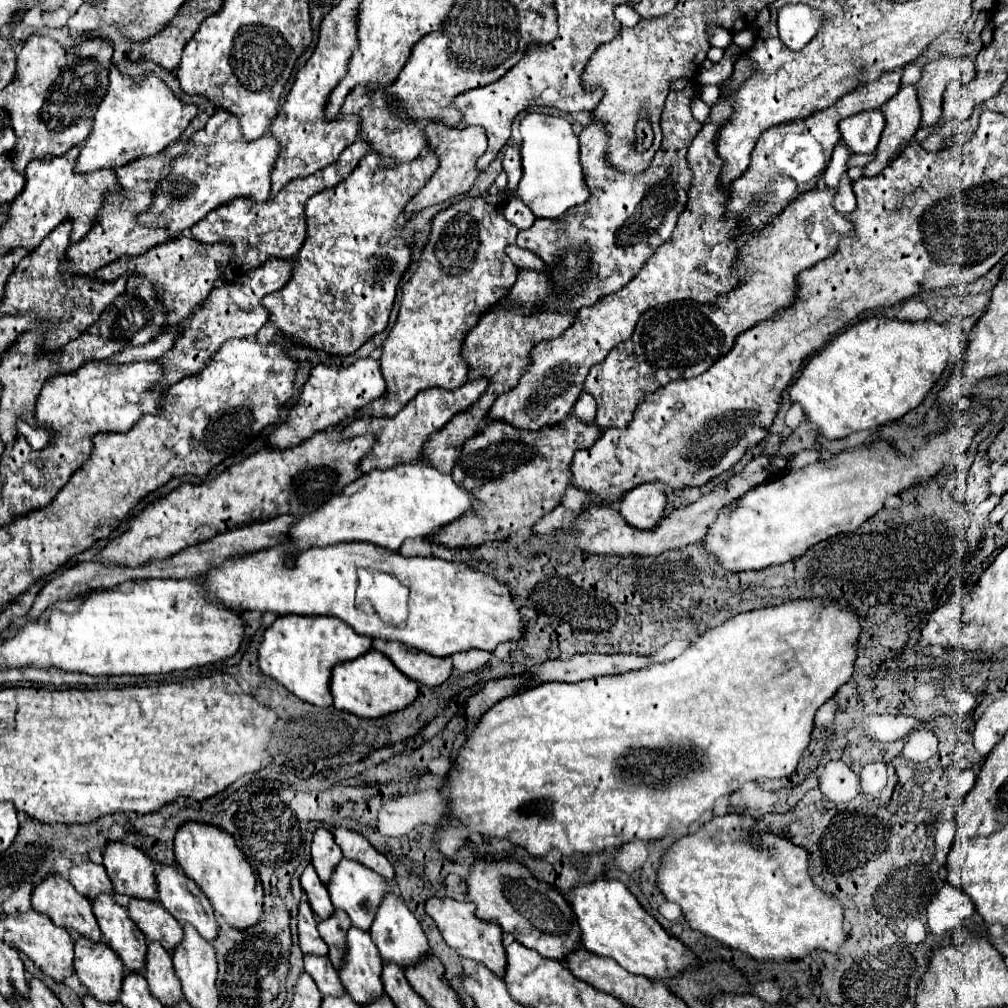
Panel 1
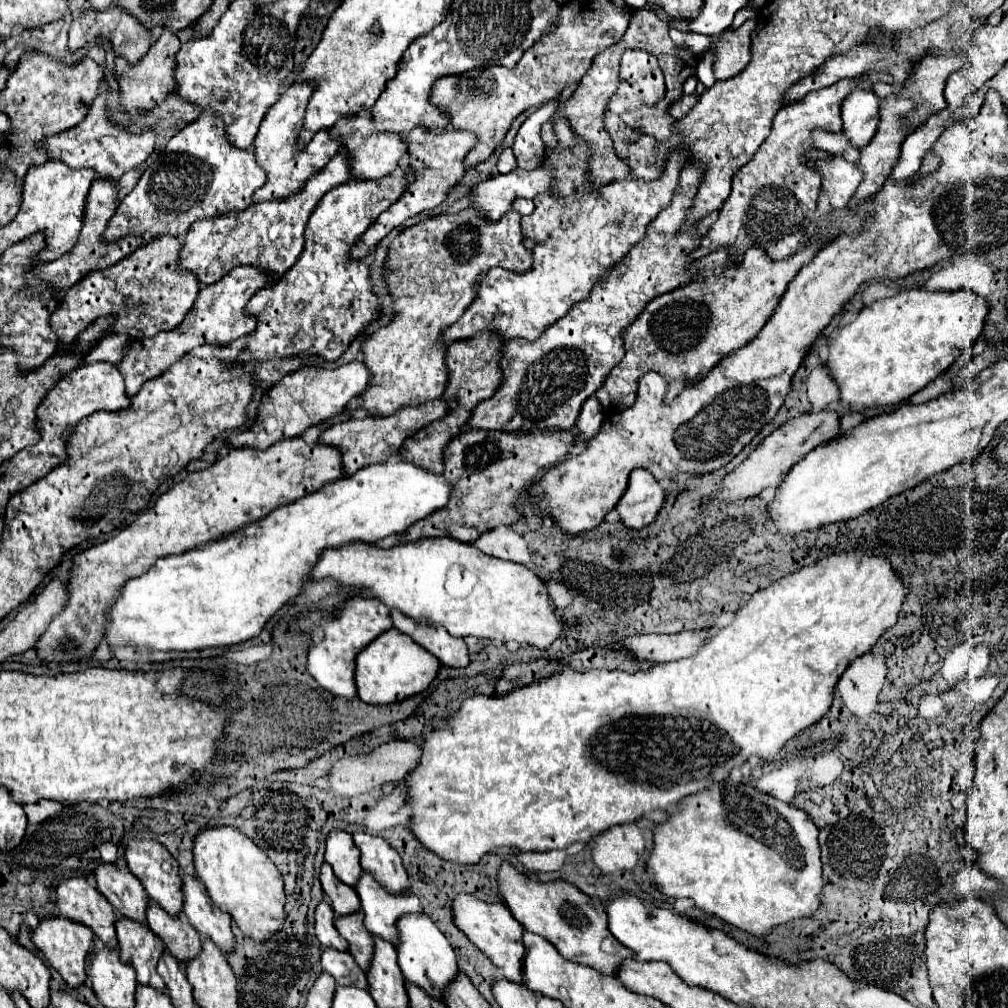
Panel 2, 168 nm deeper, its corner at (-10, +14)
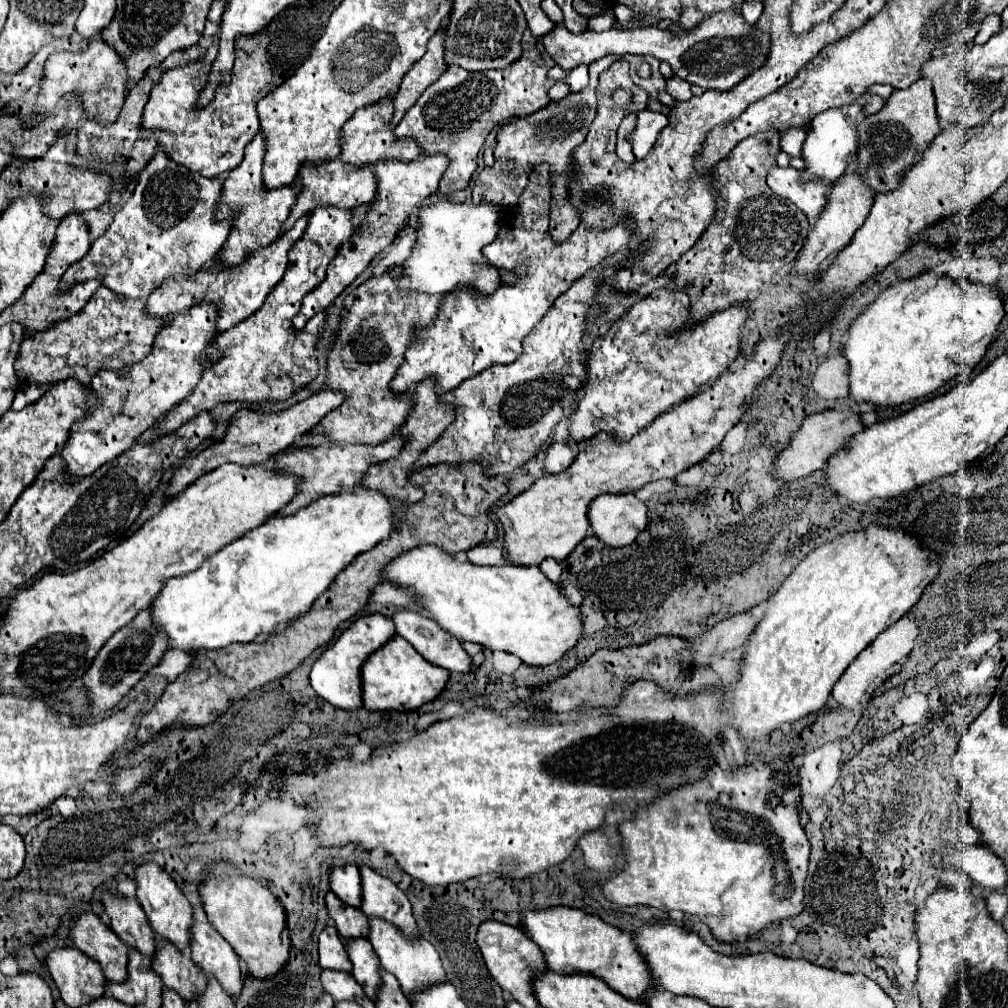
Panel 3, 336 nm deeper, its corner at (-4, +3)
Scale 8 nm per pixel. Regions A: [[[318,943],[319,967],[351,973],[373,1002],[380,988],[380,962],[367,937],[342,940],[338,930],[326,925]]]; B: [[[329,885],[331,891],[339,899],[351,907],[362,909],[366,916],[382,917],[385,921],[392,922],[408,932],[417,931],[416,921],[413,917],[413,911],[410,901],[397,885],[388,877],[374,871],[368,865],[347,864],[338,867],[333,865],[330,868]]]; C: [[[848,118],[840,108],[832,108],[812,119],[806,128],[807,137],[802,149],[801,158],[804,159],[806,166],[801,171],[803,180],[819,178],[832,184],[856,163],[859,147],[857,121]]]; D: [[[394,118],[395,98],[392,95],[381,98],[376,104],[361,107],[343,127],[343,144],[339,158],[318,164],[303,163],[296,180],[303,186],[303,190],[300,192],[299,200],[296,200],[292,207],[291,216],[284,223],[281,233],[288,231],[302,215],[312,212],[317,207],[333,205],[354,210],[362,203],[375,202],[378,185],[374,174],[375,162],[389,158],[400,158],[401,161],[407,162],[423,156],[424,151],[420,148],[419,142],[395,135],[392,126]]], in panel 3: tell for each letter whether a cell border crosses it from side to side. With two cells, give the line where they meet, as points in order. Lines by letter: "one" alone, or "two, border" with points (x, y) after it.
A: two, border (344, 941), (345, 953), (351, 963), (351, 972)
B: two, border (359, 867), (360, 887), (360, 907)
C: one
D: two, border (339, 158), (347, 163), (356, 165), (374, 164)

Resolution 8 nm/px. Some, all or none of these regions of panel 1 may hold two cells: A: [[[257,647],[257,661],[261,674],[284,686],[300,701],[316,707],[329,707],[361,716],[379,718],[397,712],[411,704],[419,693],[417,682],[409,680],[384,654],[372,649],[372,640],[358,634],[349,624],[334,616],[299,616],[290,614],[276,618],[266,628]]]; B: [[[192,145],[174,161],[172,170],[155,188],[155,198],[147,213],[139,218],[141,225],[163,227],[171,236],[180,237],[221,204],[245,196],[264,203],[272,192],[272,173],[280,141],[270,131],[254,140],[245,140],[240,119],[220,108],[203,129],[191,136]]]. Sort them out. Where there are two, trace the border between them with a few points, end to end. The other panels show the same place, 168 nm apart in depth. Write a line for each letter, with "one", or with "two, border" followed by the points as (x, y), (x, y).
A: two, border (371, 649), (358, 657), (341, 661), (331, 670), (329, 682), (332, 698), (331, 704)
B: one

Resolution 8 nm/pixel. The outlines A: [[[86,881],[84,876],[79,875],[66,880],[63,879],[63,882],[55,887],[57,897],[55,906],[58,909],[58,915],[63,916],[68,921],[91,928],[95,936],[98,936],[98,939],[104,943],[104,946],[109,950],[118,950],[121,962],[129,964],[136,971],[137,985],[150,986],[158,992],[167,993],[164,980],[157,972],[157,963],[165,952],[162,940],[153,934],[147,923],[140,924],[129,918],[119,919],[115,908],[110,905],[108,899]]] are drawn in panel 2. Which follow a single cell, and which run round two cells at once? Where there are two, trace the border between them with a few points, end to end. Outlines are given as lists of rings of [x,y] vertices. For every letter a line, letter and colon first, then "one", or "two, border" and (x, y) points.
A: two, border (119, 919), (114, 924), (118, 949)

